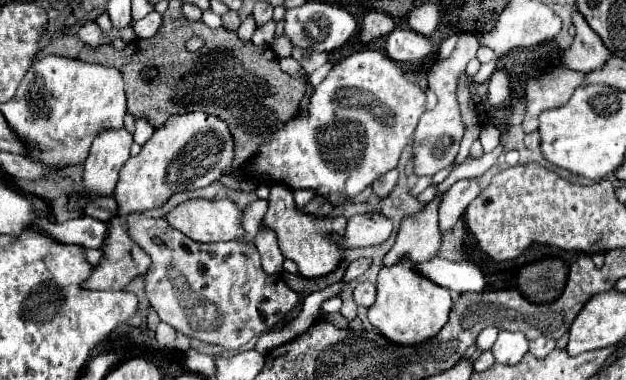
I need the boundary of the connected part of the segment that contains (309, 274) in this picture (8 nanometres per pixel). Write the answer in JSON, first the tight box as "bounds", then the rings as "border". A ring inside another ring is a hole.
{"bounds":[264,185,346,279],"border":[[[273,185],[268,198],[268,213],[264,215],[264,223],[276,231],[280,249],[286,259],[292,259],[298,265],[298,273],[306,279],[324,277],[332,273],[340,261],[344,259],[344,249],[332,239],[332,235],[342,235],[346,231],[346,219],[320,219],[312,215],[304,215],[294,205],[293,191],[284,185]]]}

